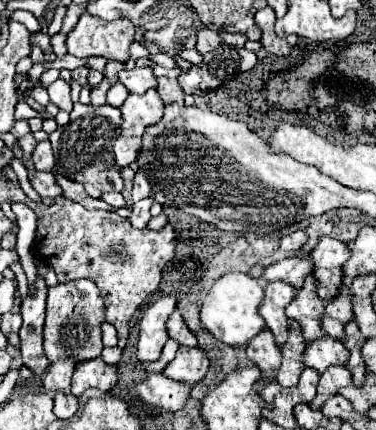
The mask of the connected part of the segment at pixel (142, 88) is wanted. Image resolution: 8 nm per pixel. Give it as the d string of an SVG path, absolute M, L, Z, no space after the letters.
M134 67L134 69L124 69L118 73L120 83L130 91L130 93L146 93L148 89L154 89L156 77L152 73L152 67Z

